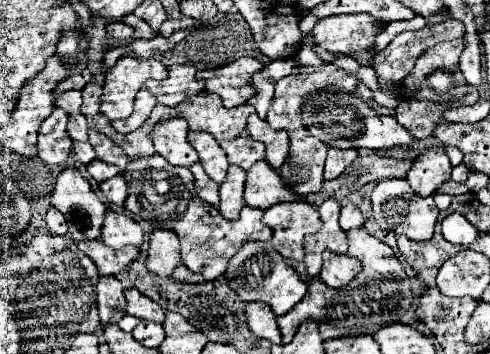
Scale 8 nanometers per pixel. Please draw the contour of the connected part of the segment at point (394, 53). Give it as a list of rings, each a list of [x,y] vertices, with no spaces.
[[[448,19],[444,23],[438,23],[438,25],[432,25],[432,27],[424,27],[420,31],[404,31],[400,35],[396,35],[390,45],[376,53],[374,59],[370,59],[370,67],[376,71],[376,77],[378,77],[378,85],[382,91],[390,91],[390,89],[396,89],[402,85],[402,79],[406,79],[406,75],[410,75],[418,55],[422,55],[422,51],[438,45],[440,41],[452,41],[452,39],[460,39],[464,37],[464,25],[456,19]]]

